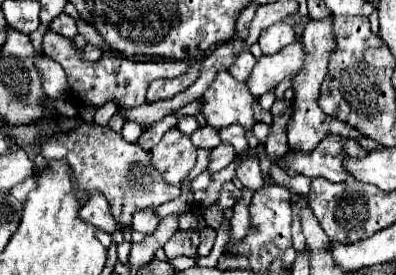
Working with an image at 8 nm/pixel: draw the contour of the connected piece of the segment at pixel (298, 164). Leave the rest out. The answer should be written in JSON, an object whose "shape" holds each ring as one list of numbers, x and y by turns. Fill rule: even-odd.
{"shape":[[327,135,315,149,313,153,305,155,299,151,289,151,287,157,279,163,283,169,293,167,301,175,307,177,325,177,329,181,341,183,347,179,355,179,351,173,347,173,343,161,345,159,363,159,367,151,353,139,349,137,339,137,339,135]]}

